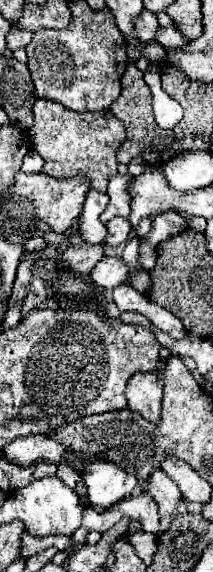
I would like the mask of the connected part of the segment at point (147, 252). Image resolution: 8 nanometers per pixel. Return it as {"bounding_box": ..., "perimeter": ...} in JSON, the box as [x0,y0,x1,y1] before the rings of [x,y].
{"bounding_box":[139,242,157,270],"perimeter":[[[141,242],[139,244],[139,256],[141,256],[141,262],[143,262],[145,270],[151,270],[153,264],[155,264],[155,260],[157,260],[155,248],[151,244],[147,244],[147,242]]]}

